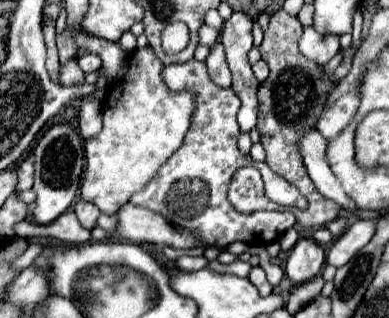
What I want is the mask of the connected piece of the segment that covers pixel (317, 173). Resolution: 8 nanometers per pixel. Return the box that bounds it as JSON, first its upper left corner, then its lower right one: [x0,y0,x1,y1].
[299,130,357,212]

